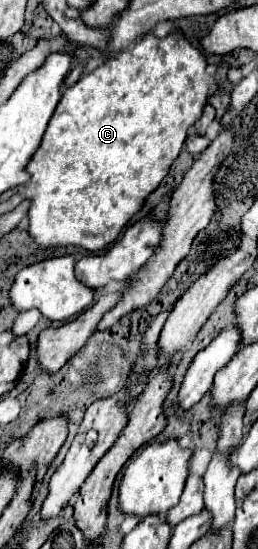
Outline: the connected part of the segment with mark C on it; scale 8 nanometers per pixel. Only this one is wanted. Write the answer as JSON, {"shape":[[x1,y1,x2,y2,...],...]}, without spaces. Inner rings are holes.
{"shape":[[174,31,174,33,166,35,164,39,156,37,154,33,146,33,140,41,134,43,134,47,128,47,128,49,120,51,118,55,106,59,100,67,96,67,88,75,80,77,80,81,76,85,72,85,70,89,64,91,64,95,62,95,62,99,60,99,60,103,58,103,58,107,56,107,56,111,54,111,54,115,50,119,50,127,46,129,46,135,42,137,42,147,38,147,38,151,34,153,34,159,30,159,30,163,28,163,28,173,32,175,32,179,18,189,18,194,24,199,32,199,32,207,28,211,30,235,34,237,34,241,38,245,42,245,42,247,48,247,48,245,62,245,62,247,78,245,78,247,88,249,88,251,100,251,108,243,118,239,118,235,122,233,124,225,142,207,144,199,168,175,170,165,180,155,184,139,188,137,188,129,202,117,202,111,204,111,208,99,220,89,220,83,218,83,216,75,210,75,206,71,206,67,208,67,206,57,200,53,200,49,188,49,188,39,186,39,186,35,182,31]]}

